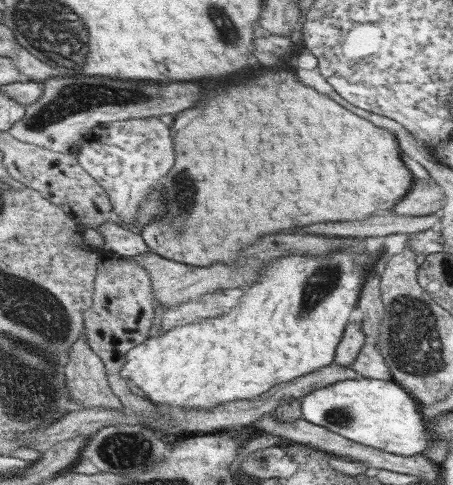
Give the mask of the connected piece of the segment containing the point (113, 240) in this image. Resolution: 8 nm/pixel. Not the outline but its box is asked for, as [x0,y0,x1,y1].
[99,223,151,259]

